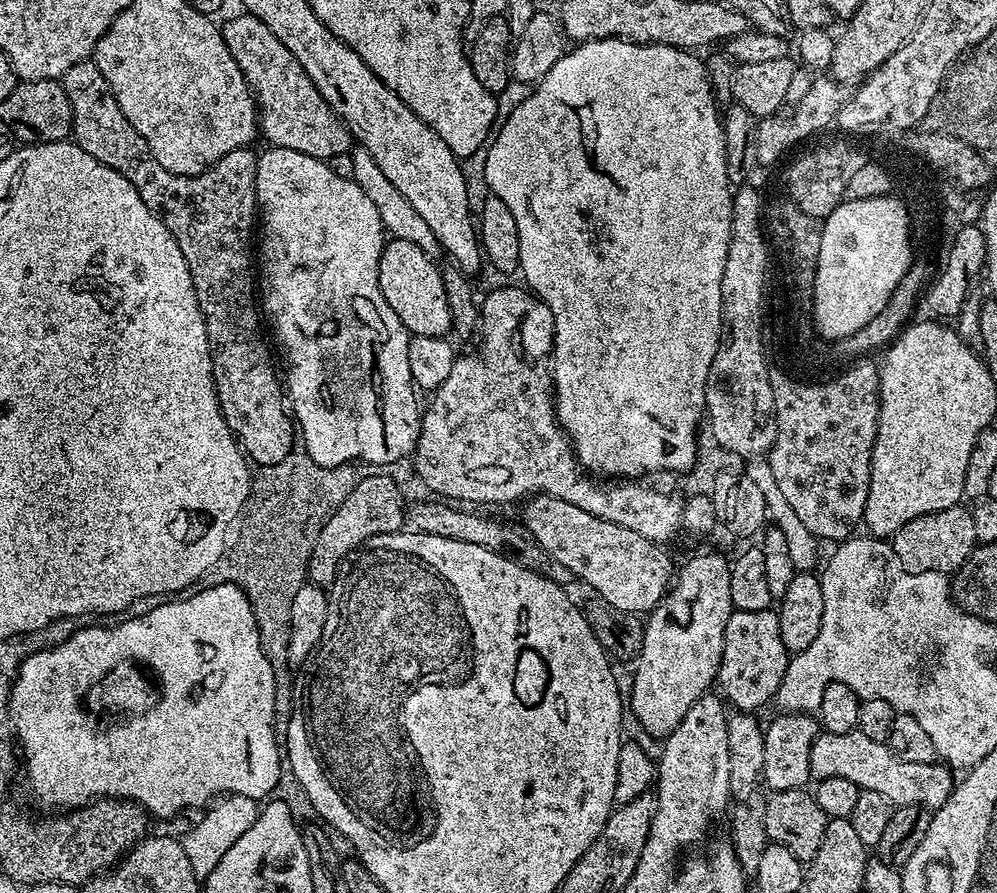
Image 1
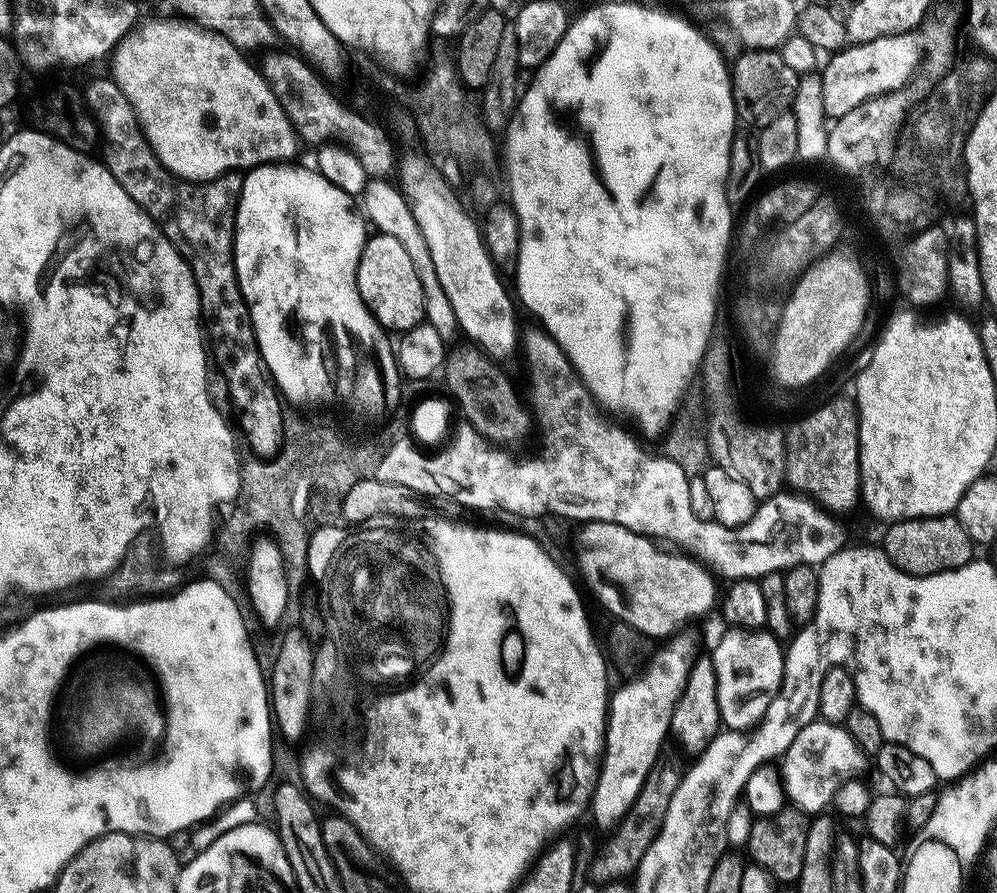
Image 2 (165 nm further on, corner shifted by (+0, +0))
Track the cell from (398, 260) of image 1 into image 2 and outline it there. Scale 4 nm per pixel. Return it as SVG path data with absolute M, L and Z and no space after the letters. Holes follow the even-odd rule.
M382 232L365 239L356 281L362 302L372 311L380 327L389 333L403 334L425 323L422 284L406 250L395 238L390 238L390 234Z

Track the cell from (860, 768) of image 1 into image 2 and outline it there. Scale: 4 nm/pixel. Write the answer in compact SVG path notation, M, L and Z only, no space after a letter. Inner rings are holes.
M814 719L790 742L778 760L778 773L787 803L805 814L820 814L833 803L843 780L860 774L866 753L850 738L843 723Z

